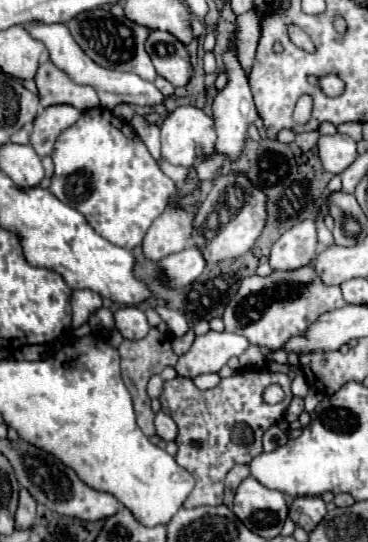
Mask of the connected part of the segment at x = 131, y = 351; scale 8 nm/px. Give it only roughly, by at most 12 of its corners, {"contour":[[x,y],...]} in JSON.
{"contour":[[157,328],[119,346],[137,426],[155,436],[147,380],[179,356]]}

